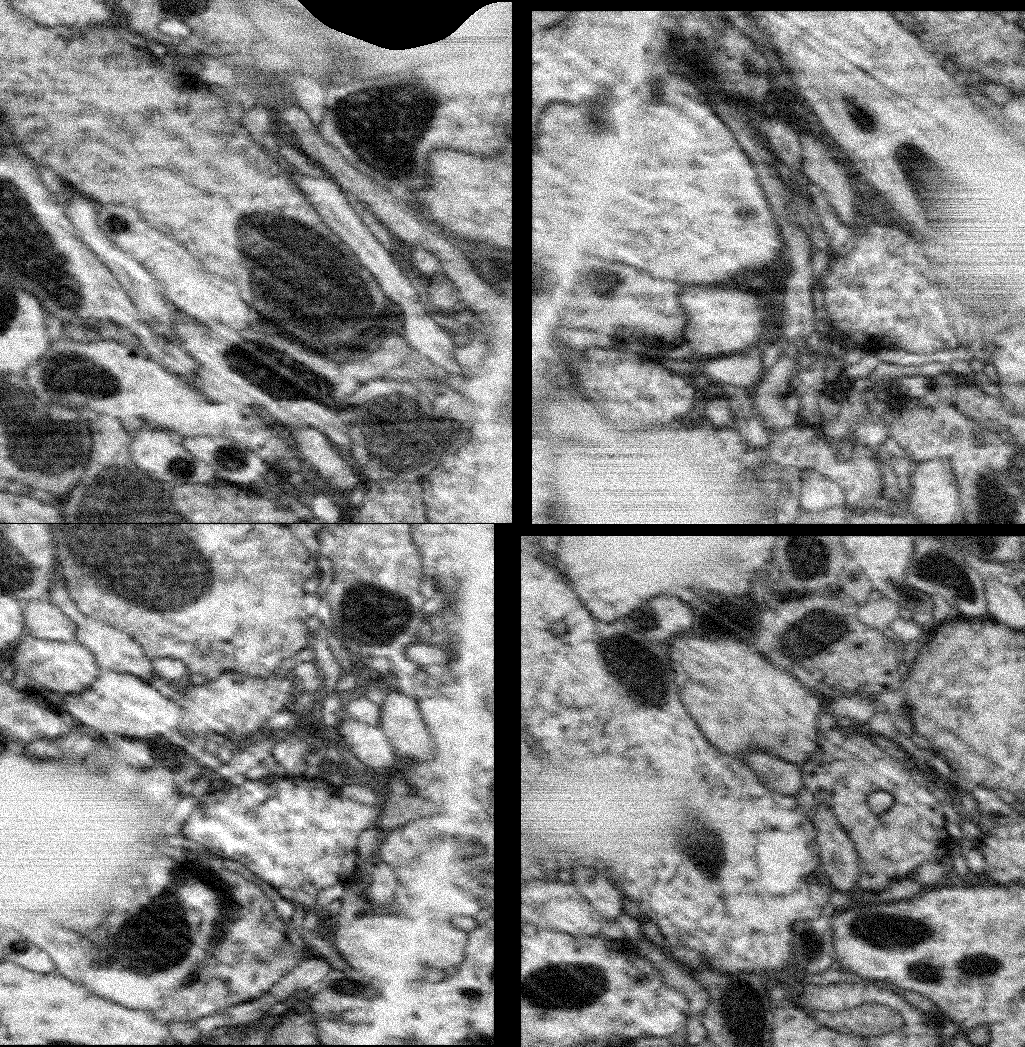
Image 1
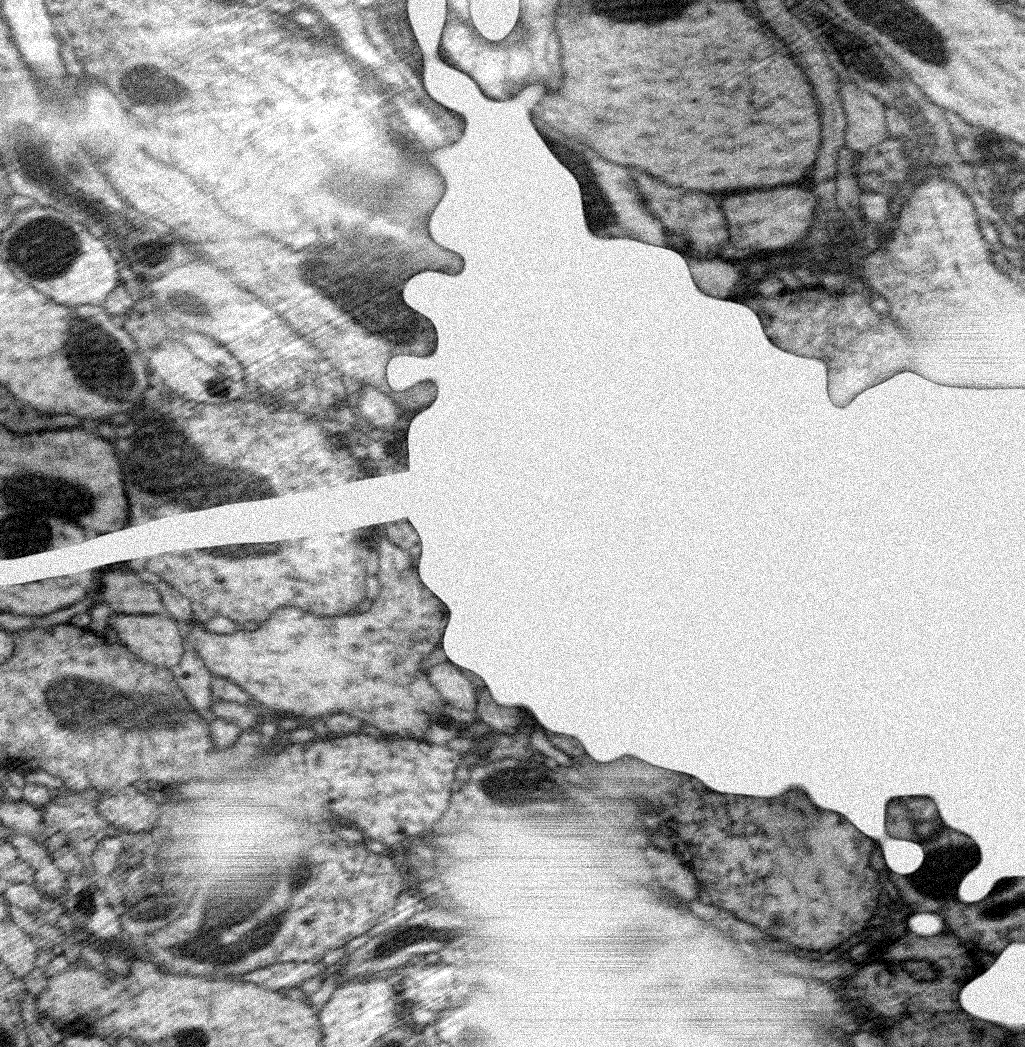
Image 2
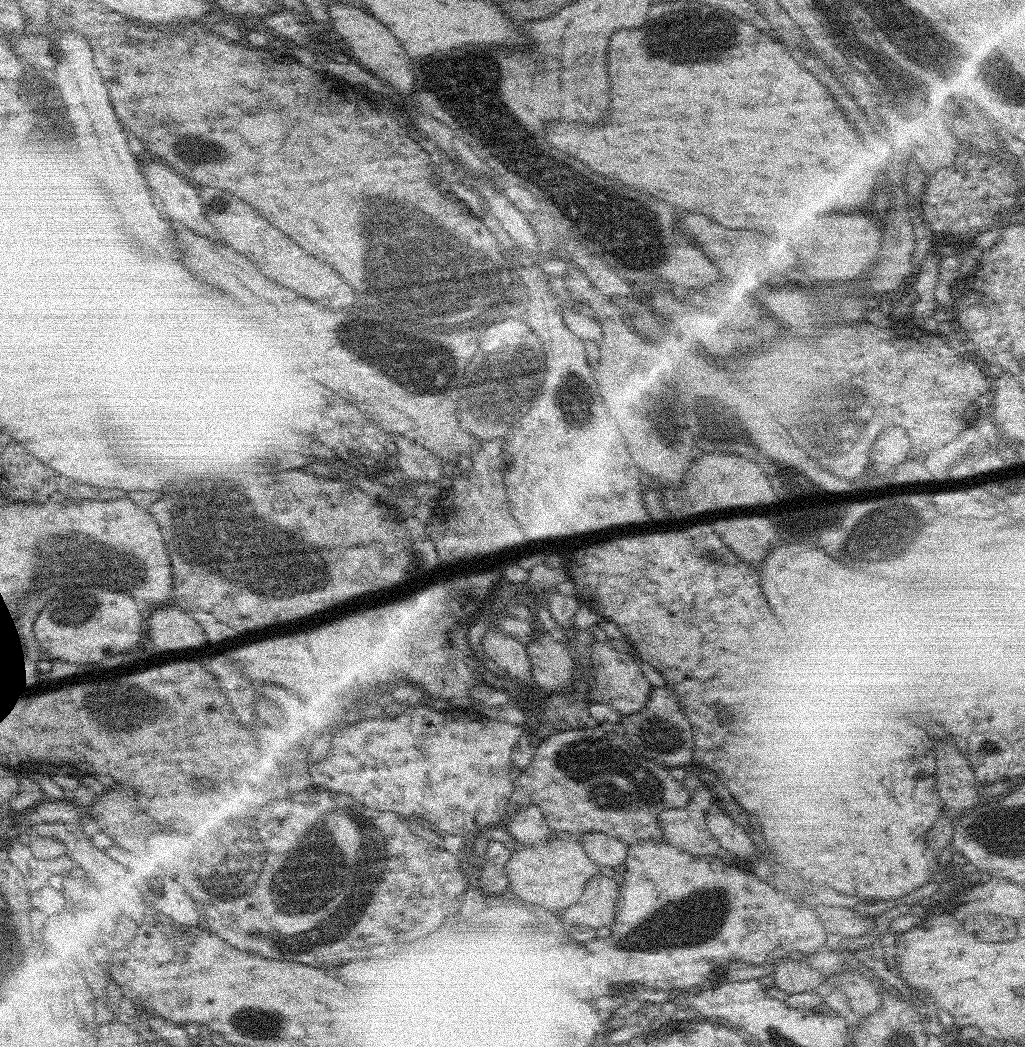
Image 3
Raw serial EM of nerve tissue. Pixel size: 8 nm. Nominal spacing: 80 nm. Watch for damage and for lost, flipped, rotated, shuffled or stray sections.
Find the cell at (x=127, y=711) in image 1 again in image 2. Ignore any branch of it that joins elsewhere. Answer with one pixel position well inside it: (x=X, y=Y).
(x=367, y=665)

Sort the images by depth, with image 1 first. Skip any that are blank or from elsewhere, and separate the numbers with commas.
1, 3, 2

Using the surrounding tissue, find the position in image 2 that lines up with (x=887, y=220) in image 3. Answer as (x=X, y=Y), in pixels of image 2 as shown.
(x=811, y=190)

